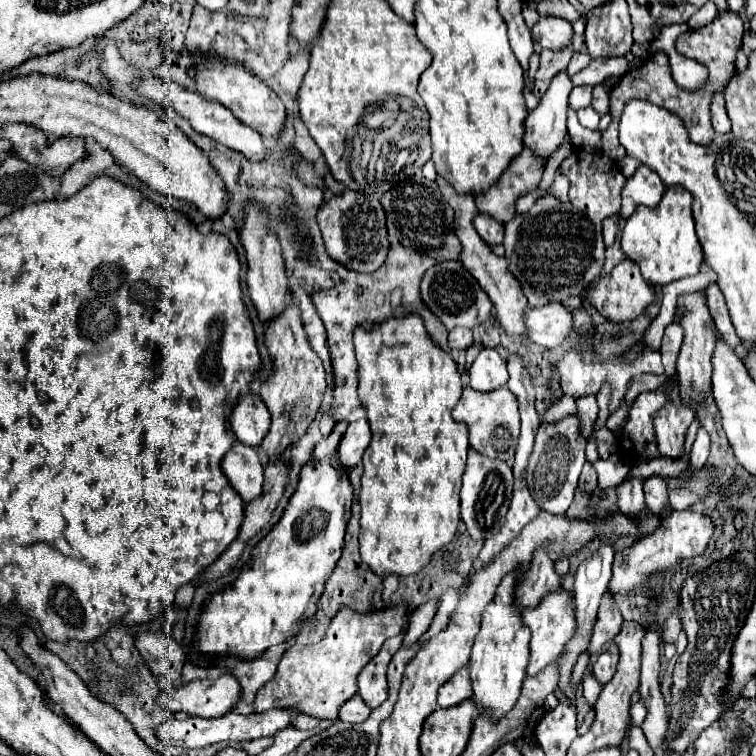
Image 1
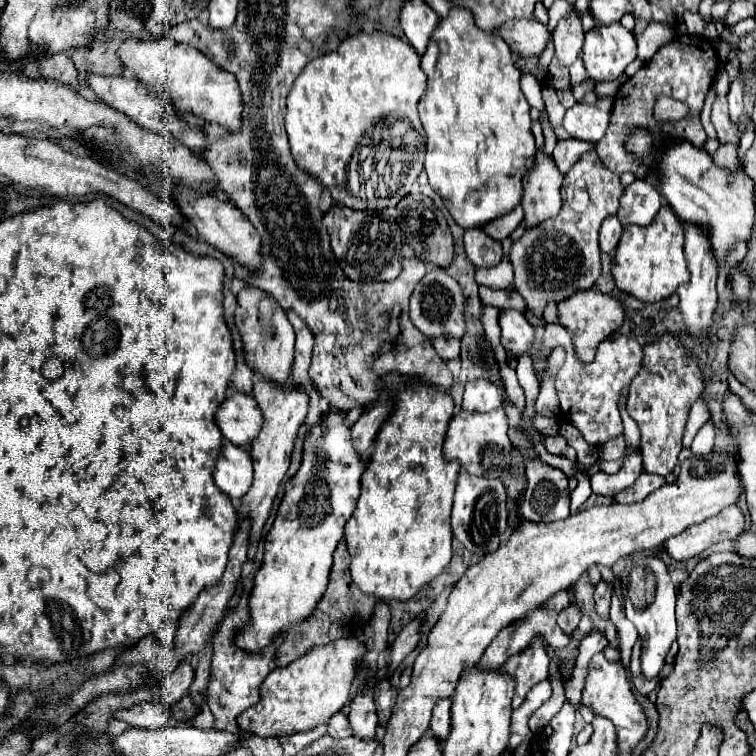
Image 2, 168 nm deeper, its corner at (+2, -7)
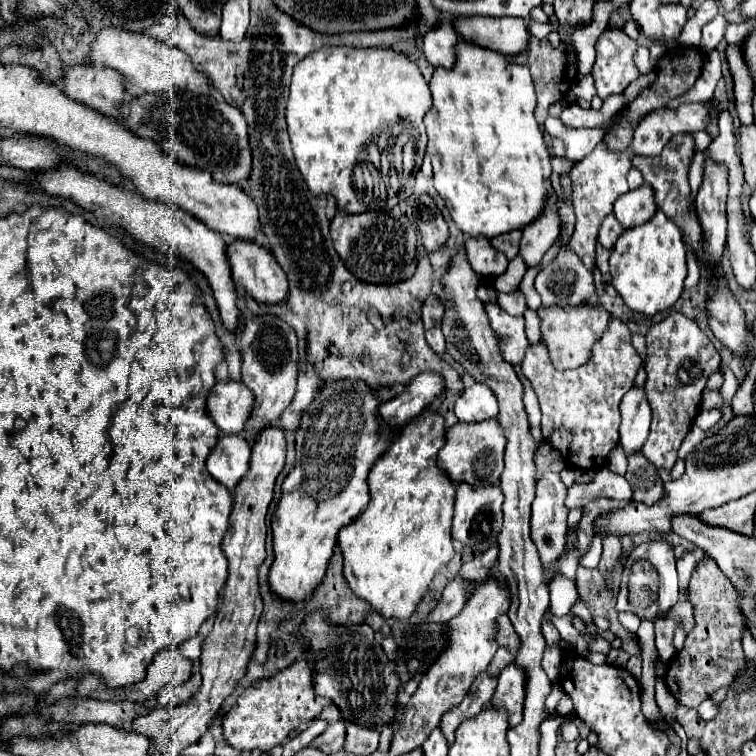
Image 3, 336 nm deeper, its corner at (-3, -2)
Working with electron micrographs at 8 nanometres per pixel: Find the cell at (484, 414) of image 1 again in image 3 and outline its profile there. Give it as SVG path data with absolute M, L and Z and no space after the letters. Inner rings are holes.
M486 419L478 423L456 423L446 433L446 445L438 453L438 467L444 469L456 483L466 481L472 485L498 483L504 469L506 435L498 419Z

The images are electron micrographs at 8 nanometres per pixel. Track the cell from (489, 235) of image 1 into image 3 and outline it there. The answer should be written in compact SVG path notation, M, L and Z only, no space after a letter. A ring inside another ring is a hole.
M468 237L466 255L472 269L480 277L498 277L508 267L506 255L496 251L496 247L492 247L492 243L484 237Z

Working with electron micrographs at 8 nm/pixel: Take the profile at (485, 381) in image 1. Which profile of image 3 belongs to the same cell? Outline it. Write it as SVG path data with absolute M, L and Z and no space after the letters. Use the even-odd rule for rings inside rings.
M474 383L456 399L454 413L458 421L484 421L498 415L496 395L484 383Z

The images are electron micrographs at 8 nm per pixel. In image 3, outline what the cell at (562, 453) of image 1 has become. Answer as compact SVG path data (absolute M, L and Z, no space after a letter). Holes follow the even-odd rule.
M546 471L536 483L536 499L532 503L532 541L537 547L544 567L554 561L564 550L566 531L568 531L568 507L566 507L566 491L568 487L562 483L558 473Z

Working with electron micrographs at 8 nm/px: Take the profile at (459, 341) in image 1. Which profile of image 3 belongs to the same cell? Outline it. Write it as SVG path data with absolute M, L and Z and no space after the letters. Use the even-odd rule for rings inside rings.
M440 329L426 331L426 341L428 341L428 345L430 345L438 355L444 355L444 353L446 353L446 339L444 339L444 335L442 335Z

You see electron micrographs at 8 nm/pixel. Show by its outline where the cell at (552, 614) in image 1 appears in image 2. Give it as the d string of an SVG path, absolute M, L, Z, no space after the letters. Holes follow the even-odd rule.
M535 636L533 644L523 652L511 656L507 664L503 664L501 672L507 672L515 680L515 696L513 710L519 708L527 696L527 692L541 680L549 676L549 656L543 648L543 638Z

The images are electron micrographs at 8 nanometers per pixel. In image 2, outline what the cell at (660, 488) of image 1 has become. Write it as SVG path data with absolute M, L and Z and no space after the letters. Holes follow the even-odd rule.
M643 472L639 476L639 480L635 480L635 484L631 488L627 488L627 492L619 492L619 496L613 496L613 500L619 504L621 504L621 498L623 498L623 502L641 502L643 498L647 498L653 490L661 488L663 484L665 484L663 476Z

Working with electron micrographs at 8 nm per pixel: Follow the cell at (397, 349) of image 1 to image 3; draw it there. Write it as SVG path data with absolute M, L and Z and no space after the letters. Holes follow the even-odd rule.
M424 409L370 469L370 503L366 511L338 533L348 585L384 617L408 619L432 583L434 573L454 557L450 525L456 487L436 465L436 455L444 443L444 417Z

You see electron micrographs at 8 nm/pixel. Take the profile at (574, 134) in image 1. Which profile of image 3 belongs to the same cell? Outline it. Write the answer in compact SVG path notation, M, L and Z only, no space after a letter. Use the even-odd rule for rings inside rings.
M552 173L551 184L556 187L556 193L558 193L558 207L560 207L560 221L562 221L562 249L560 253L556 255L556 259L544 267L538 275L536 275L536 291L540 293L542 297L542 305L544 307L550 307L550 305L560 305L560 307L566 307L568 303L596 303L598 301L598 295L596 295L596 289L594 289L594 281L592 281L592 273L586 271L586 267L580 263L580 259L568 249L568 239L572 235L572 229L574 229L574 211L572 211L572 205L570 203L564 203L562 199L562 189L560 189L560 179L556 173Z

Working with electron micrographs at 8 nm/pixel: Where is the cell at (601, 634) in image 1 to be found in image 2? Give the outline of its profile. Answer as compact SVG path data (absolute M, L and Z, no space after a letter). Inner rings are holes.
M599 580L595 584L595 611L599 614L599 618L609 618L609 604L611 604L611 584L607 584L605 580Z

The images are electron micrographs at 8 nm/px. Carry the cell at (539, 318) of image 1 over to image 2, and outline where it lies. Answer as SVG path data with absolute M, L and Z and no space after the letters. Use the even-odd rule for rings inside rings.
M501 310L499 328L501 328L501 344L509 356L517 360L521 354L531 350L535 330L519 310Z

